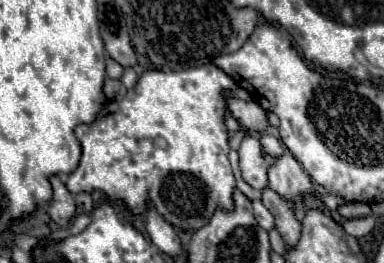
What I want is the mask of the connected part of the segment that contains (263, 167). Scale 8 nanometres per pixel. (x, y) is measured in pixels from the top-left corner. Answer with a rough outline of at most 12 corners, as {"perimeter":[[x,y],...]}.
{"perimeter":[[256,137],[240,145],[242,179],[262,191],[268,163]]}

